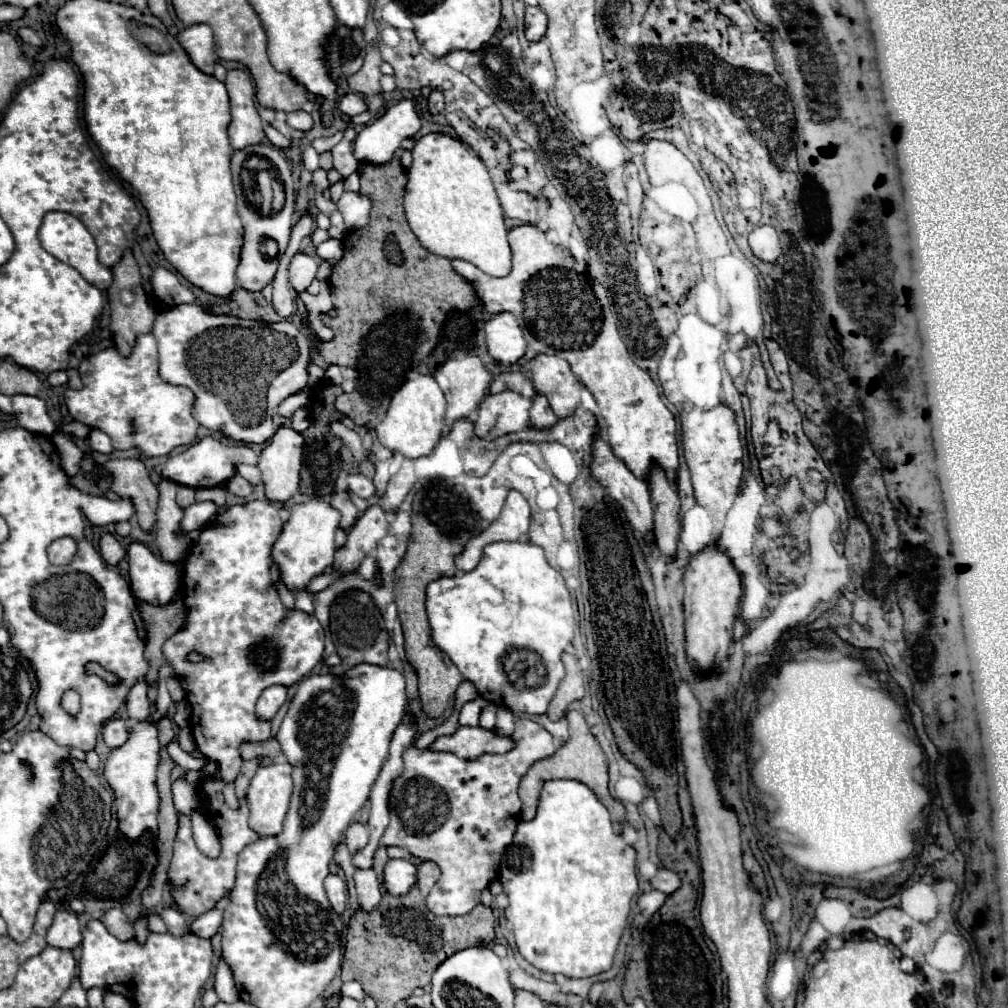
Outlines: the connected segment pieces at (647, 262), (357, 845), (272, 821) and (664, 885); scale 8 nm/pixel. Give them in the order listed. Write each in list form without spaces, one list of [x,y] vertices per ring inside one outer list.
[[[643,248],[637,250],[637,282],[647,296],[653,296],[657,292],[655,266],[651,262],[651,256]]]
[[[353,822],[353,824],[345,830],[345,844],[347,844],[347,848],[349,848],[351,854],[359,852],[359,850],[367,844],[367,840],[369,840],[369,832],[367,832],[367,828],[365,828],[363,824],[359,824],[359,822]]]
[[[275,762],[255,772],[247,790],[247,802],[251,810],[249,824],[259,836],[275,836],[281,832],[291,790],[291,764]]]
[[[659,868],[657,876],[651,878],[651,886],[655,890],[659,890],[659,892],[663,892],[663,894],[669,896],[669,894],[673,894],[681,886],[681,880],[679,880],[679,876],[675,872],[671,872],[667,868]]]

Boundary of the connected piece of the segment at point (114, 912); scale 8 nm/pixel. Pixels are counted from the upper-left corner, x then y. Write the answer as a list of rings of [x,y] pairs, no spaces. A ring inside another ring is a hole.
[[[111,908],[101,916],[101,922],[105,928],[119,940],[131,940],[133,938],[133,922],[121,912],[121,908]]]

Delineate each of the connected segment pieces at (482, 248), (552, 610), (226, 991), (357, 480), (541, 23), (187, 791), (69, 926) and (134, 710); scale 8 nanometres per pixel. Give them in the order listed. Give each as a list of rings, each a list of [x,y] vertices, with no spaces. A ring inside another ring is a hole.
[[[427,134],[415,140],[413,164],[409,168],[409,182],[405,192],[407,222],[425,250],[443,258],[459,258],[475,264],[489,276],[507,276],[511,272],[511,248],[507,242],[505,216],[495,194],[493,182],[481,158],[463,142],[445,134]]]
[[[495,542],[495,544],[489,544],[487,548],[483,548],[483,558],[481,558],[479,566],[473,572],[465,572],[465,574],[459,574],[455,578],[439,578],[439,580],[435,580],[435,582],[431,582],[427,586],[425,610],[427,610],[427,618],[429,618],[433,644],[451,658],[451,662],[459,668],[459,672],[463,674],[465,680],[475,684],[481,698],[485,696],[489,702],[493,702],[497,706],[505,706],[515,714],[545,714],[547,712],[547,706],[549,706],[551,698],[555,696],[555,690],[557,690],[559,682],[565,676],[561,654],[567,648],[567,644],[571,644],[577,622],[575,622],[571,594],[569,594],[569,590],[565,586],[565,580],[555,568],[549,566],[549,562],[545,560],[545,554],[543,554],[543,550],[539,546],[535,546],[531,542]]]
[[[223,960],[217,966],[213,988],[215,988],[215,992],[217,992],[221,1002],[235,1002],[235,1000],[239,1000],[239,992],[237,992],[235,982],[233,982],[233,972]]]
[[[351,474],[347,478],[347,484],[349,484],[349,490],[353,494],[357,494],[359,498],[371,498],[375,494],[375,486],[373,486],[371,478],[367,478],[363,474]]]
[[[527,6],[525,8],[525,38],[531,42],[537,42],[543,38],[545,30],[547,30],[545,12],[537,6]]]
[[[181,776],[179,780],[175,780],[171,784],[171,792],[173,792],[173,802],[175,802],[175,808],[183,814],[191,814],[193,808],[191,808],[191,802],[193,800],[193,794],[195,794],[195,786],[189,784],[189,780],[185,776]]]
[[[59,910],[47,932],[47,944],[61,950],[75,950],[81,944],[81,928],[75,912]]]
[[[141,680],[131,688],[127,698],[127,714],[131,720],[149,720],[151,718],[151,704],[147,700],[147,684]]]

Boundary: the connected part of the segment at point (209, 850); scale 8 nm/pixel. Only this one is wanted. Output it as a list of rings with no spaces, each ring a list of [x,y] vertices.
[[[193,812],[191,822],[193,822],[193,836],[199,850],[209,858],[217,858],[221,852],[221,846],[219,846],[215,828],[209,824],[209,820],[201,812]]]

